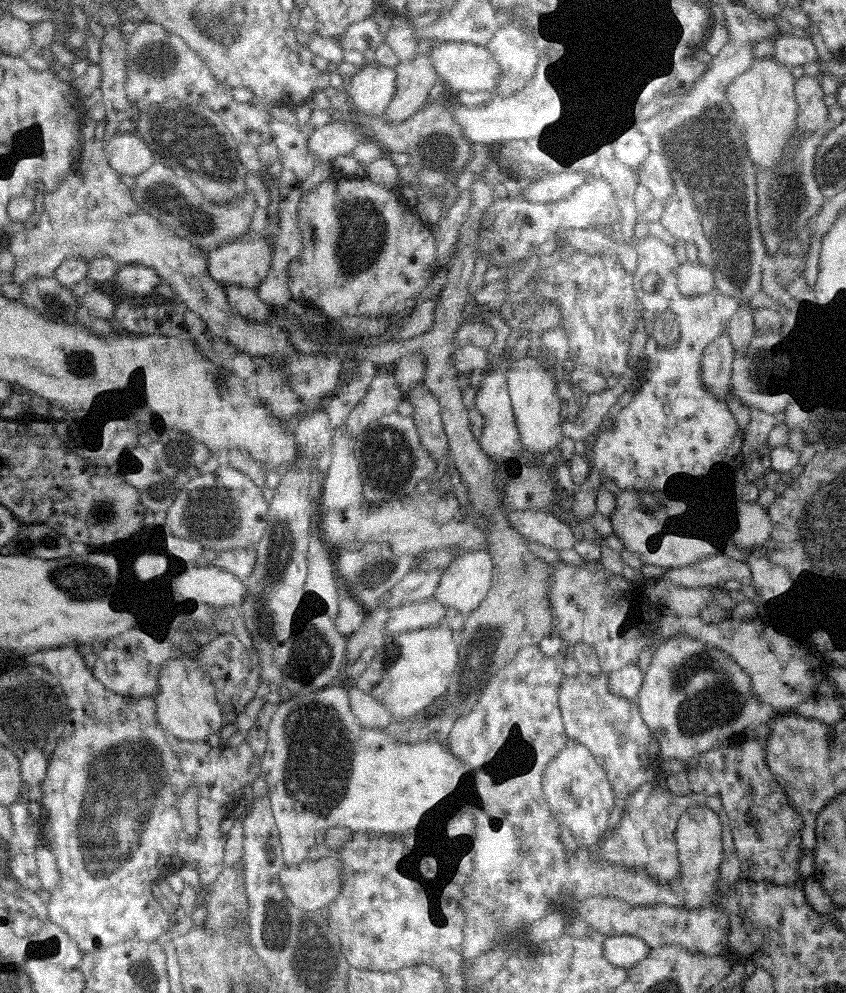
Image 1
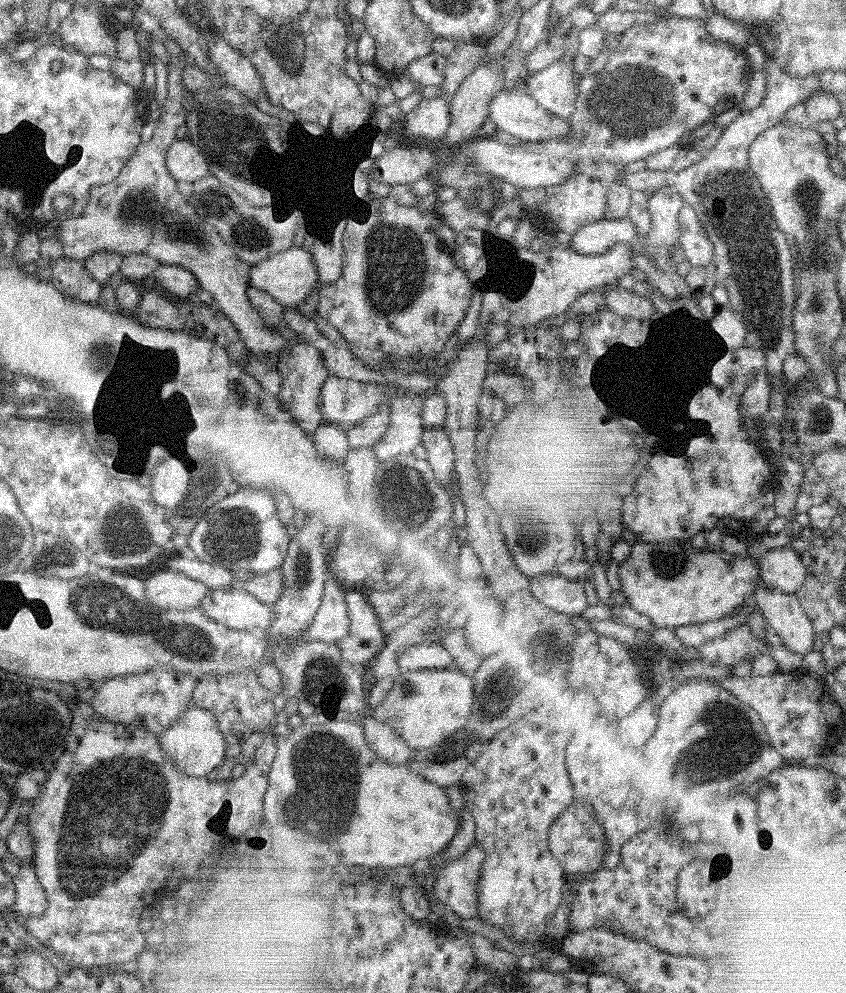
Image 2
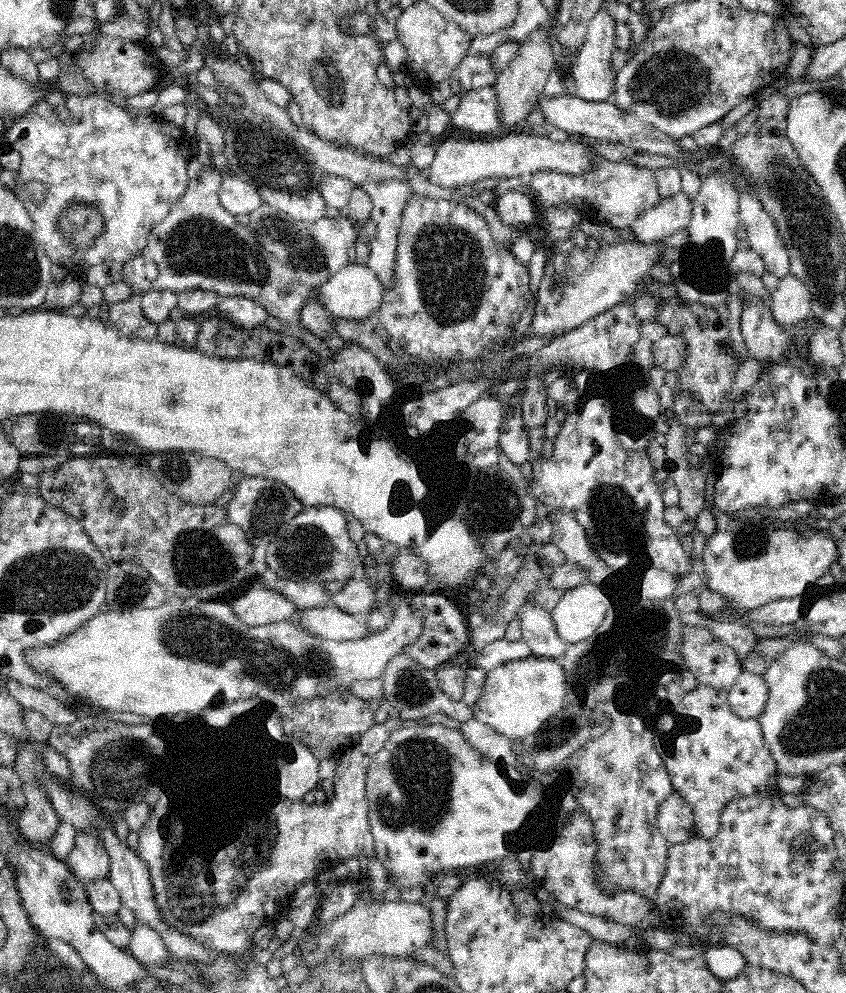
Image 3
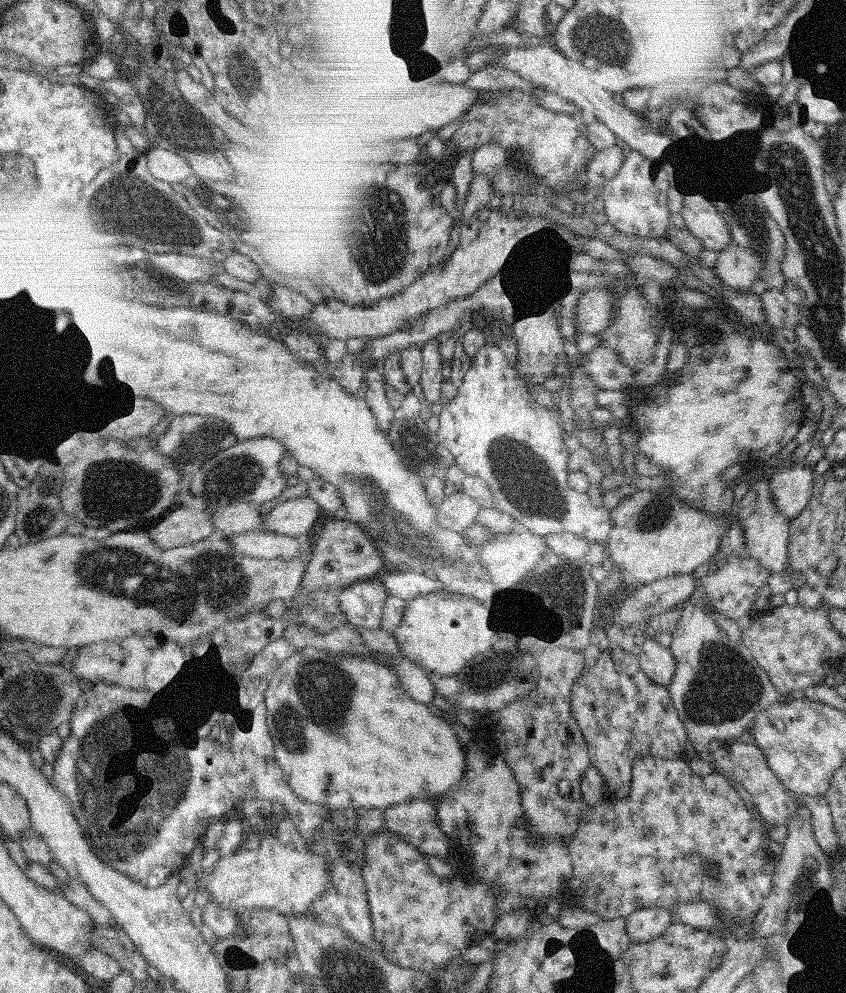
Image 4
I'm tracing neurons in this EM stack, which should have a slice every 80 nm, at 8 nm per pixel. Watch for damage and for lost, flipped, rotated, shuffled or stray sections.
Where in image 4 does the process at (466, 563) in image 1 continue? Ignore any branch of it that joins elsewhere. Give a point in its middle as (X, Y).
(505, 559)

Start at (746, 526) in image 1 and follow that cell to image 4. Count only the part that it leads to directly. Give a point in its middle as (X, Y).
(794, 488)

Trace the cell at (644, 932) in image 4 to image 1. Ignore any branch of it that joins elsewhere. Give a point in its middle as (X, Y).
(623, 951)

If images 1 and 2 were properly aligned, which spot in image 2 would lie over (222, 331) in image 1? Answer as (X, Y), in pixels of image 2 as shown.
(248, 341)

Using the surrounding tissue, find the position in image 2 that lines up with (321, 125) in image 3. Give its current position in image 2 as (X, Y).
(281, 106)

